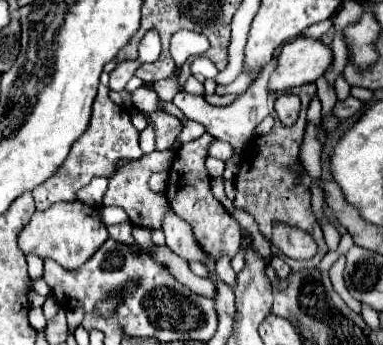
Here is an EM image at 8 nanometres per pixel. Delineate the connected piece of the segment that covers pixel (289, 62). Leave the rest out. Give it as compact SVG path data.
M295 38L277 54L277 66L269 78L269 92L283 92L315 82L331 62L331 48L321 40Z

